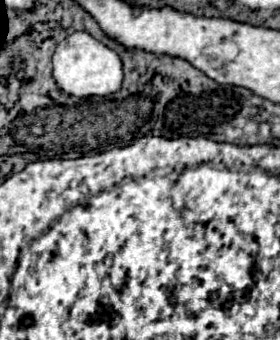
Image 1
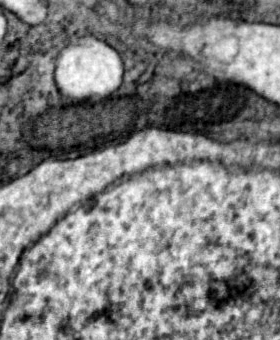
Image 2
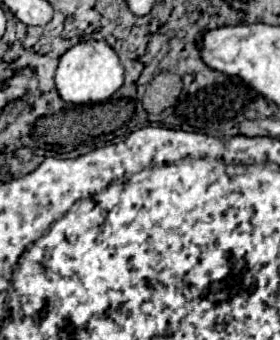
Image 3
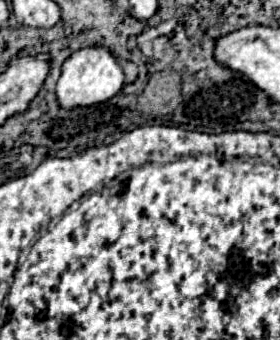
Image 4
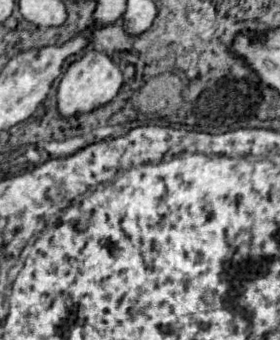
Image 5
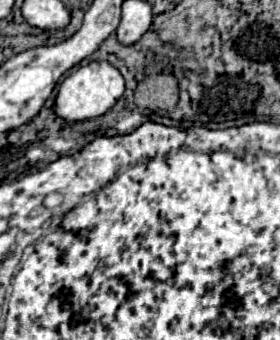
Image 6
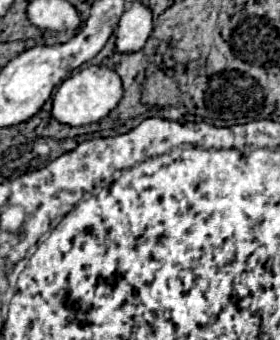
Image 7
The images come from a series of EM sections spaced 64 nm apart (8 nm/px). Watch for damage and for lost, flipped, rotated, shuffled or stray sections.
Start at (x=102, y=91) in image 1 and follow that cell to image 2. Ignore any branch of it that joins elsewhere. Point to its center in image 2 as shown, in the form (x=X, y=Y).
(x=90, y=67)

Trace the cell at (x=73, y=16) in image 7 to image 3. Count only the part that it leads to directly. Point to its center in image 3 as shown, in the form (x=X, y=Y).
(x=28, y=7)

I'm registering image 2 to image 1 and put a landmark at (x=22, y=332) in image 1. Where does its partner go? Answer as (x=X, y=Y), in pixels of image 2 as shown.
(x=23, y=330)

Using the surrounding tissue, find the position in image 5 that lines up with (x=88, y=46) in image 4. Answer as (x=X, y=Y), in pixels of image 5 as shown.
(x=88, y=43)

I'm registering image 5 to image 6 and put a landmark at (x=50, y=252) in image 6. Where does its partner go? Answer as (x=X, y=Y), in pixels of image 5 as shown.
(x=52, y=247)

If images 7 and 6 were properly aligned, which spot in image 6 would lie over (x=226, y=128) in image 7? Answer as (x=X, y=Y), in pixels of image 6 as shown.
(x=225, y=128)

